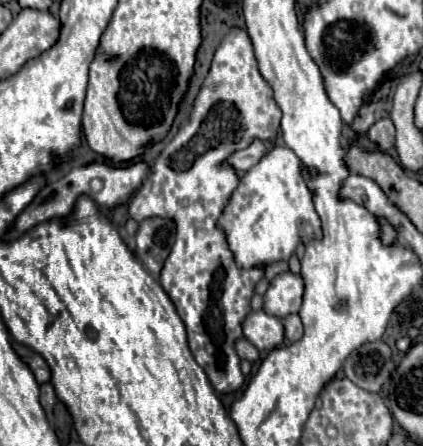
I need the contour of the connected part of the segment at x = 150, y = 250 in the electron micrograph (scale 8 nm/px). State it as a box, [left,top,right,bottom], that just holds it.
[137,217,175,275]

